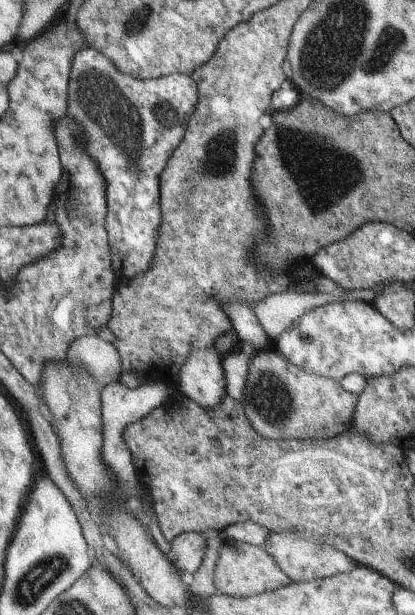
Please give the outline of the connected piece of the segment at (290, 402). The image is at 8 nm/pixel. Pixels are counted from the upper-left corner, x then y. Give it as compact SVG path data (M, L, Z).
M275 348L257 351L249 369L241 403L253 429L263 437L270 440L322 440L351 431L359 397L349 393L341 382L310 374L293 365Z

